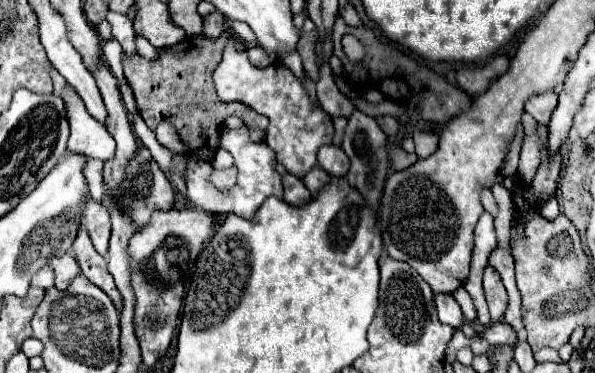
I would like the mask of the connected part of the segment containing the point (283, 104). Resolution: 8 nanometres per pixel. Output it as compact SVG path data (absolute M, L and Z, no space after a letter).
M229 34L229 42L223 50L223 60L215 68L213 82L217 94L223 102L243 102L255 112L269 118L269 128L265 134L265 142L277 154L277 162L285 166L285 170L297 178L303 178L317 164L317 150L333 140L333 120L317 108L305 86L293 72L281 64L273 64L267 68L257 68L249 62L247 50L237 48L237 38Z

